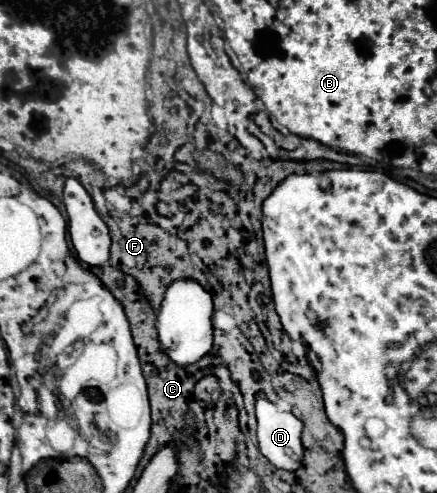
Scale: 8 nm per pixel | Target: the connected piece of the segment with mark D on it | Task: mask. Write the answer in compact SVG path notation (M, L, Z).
M257 400L257 438L261 454L275 466L295 472L303 460L301 420L269 400Z

